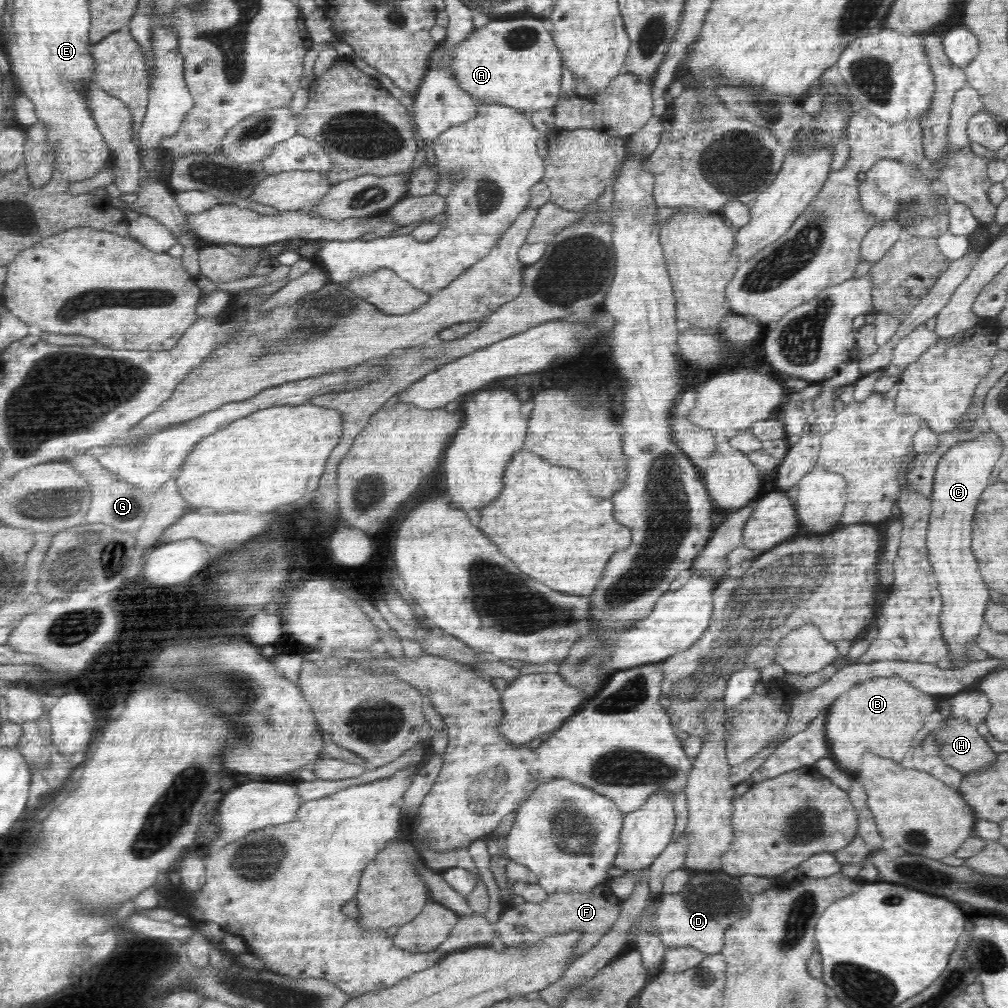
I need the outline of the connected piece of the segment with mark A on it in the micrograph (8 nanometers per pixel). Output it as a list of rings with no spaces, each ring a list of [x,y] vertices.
[[[513,18],[491,20],[486,26],[474,29],[469,37],[453,49],[446,49],[441,43],[431,52],[429,69],[449,66],[457,85],[477,102],[495,102],[528,113],[542,109],[556,108],[562,82],[562,57],[554,50],[554,39],[543,25],[543,18]]]

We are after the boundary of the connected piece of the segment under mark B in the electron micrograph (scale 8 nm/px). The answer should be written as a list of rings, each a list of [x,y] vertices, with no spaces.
[[[898,676],[870,678],[857,683],[828,710],[825,735],[832,759],[845,773],[858,771],[864,752],[902,762],[916,732],[924,728],[928,718],[937,717],[938,703],[939,697],[923,694]]]

